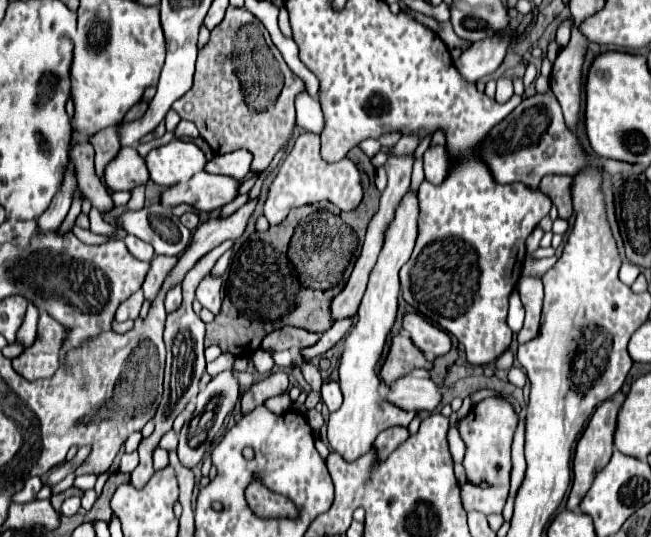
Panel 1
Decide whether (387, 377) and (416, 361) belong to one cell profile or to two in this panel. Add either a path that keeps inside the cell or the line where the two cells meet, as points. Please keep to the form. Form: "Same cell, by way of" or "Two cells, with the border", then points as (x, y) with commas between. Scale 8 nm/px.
Same cell, by way of (401, 363)

